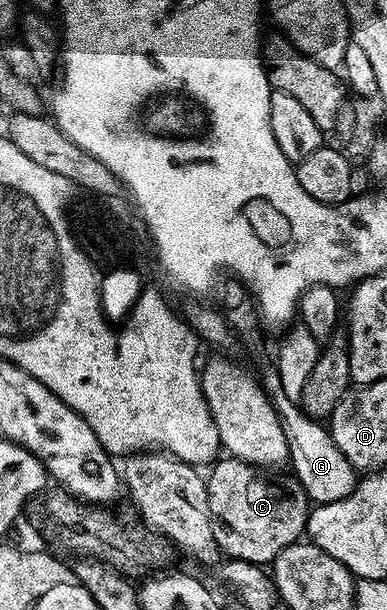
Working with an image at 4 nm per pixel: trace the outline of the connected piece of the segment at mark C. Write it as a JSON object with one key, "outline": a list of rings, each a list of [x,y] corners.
{"outline":[[[232,459],[232,471],[216,471],[210,475],[208,483],[208,500],[212,514],[212,528],[217,548],[230,559],[245,559],[257,565],[271,564],[272,560],[292,543],[297,542],[305,534],[310,500],[295,477],[288,479],[267,479],[265,472],[259,467],[251,467],[240,459]]]}

